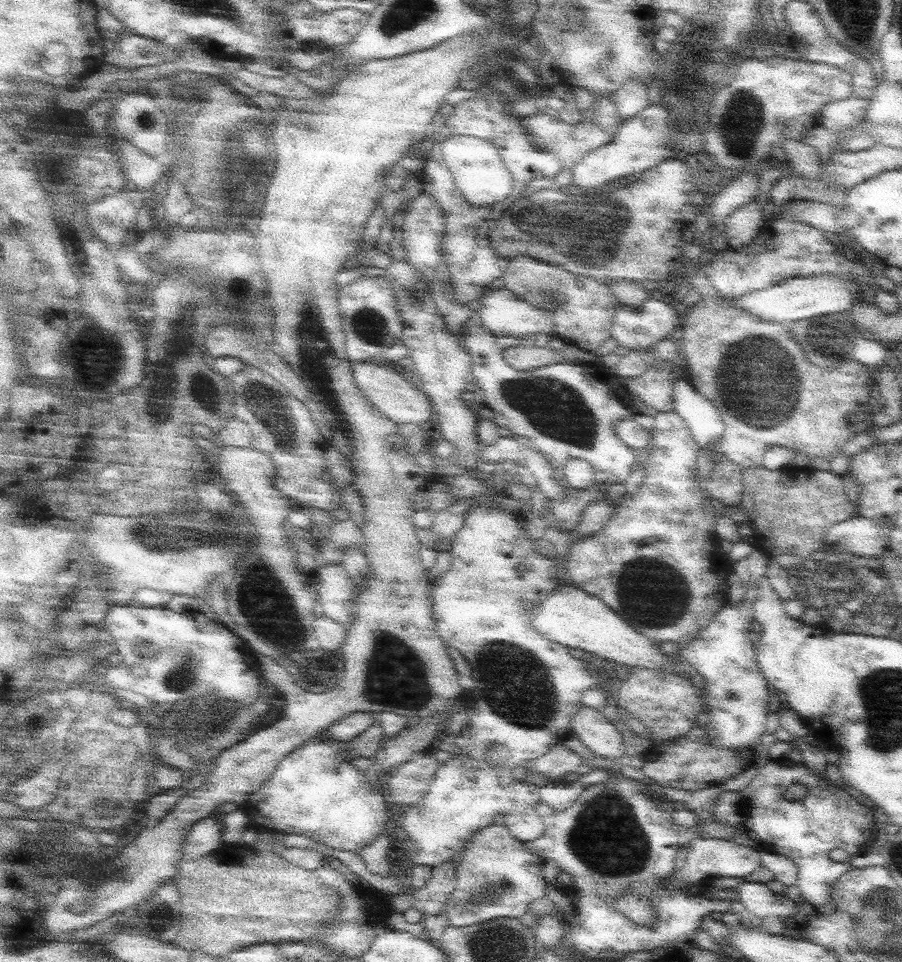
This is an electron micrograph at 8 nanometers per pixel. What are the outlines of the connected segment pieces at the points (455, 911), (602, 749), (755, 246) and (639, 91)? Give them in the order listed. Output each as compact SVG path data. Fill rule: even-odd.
M492 823L474 833L467 842L462 862L456 867L457 885L447 902L450 925L467 927L496 918L520 918L530 909L530 903L546 897L543 858L530 852L505 823Z
M582 704L582 708L572 718L571 730L596 756L617 763L627 759L620 730L602 711Z
M772 217L758 236L740 249L722 250L705 261L706 277L723 298L738 298L744 293L770 288L788 278L802 276L852 275L862 285L872 283L869 268L862 262L853 262L844 256L844 251L834 245L822 229L812 227L798 219Z
M640 80L629 81L626 84L622 84L622 87L612 96L616 101L623 124L627 123L638 112L650 106L648 88L649 84L645 84Z

